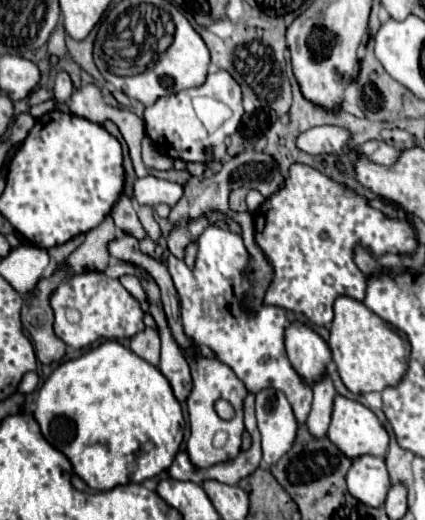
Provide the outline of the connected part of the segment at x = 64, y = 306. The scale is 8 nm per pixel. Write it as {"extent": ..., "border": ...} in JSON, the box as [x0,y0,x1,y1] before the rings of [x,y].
{"extent":[50,273,146,349],"border":[[[82,273],[60,283],[50,303],[54,309],[54,333],[74,349],[88,347],[98,339],[124,341],[146,329],[146,313],[138,299],[132,297],[118,279],[110,279],[104,273]]]}

